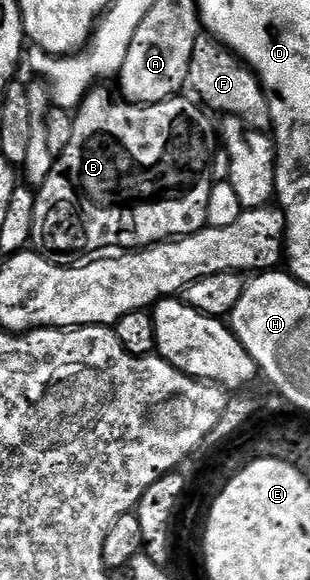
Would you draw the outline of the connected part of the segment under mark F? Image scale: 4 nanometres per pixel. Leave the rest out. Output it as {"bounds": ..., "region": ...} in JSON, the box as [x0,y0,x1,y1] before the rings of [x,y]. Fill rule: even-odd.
{"bounds":[187,33,272,132],"region":[[[200,33],[197,37],[197,41],[193,45],[193,57],[189,57],[189,77],[187,82],[190,90],[195,90],[193,92],[194,98],[208,112],[216,113],[215,111],[219,111],[220,116],[232,115],[240,119],[245,125],[249,125],[258,131],[270,132],[272,130],[269,101],[267,100],[267,94],[263,92],[263,86],[259,84],[259,78],[235,52],[226,47],[225,44],[220,43],[214,35]]]}

